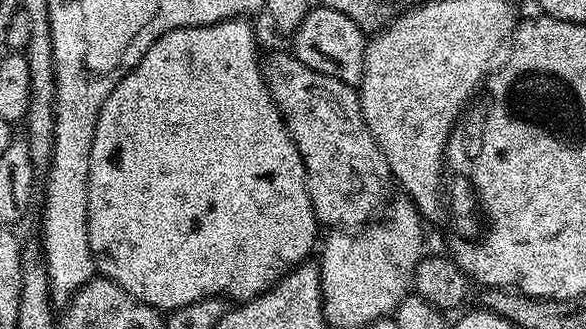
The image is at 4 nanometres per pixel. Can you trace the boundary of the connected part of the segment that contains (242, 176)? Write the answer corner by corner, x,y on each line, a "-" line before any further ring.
239,17
237,19
225,19
219,23
204,25
203,27
181,27
164,33
150,46
148,53
144,53
144,57
138,64
119,81
116,89
112,89
108,101
104,101
104,105
98,114
96,133
92,137
92,153
88,161
88,217
86,218
88,221
88,245
90,246
90,252
94,255
94,266
105,278
112,280
113,283
119,283
139,303
147,303
157,307
163,313
175,311
184,305
192,305
192,301
200,301
201,299
225,297
230,301
245,301
247,299
255,299
257,295
263,295
287,271
297,267
299,263
307,262
309,255
306,254
313,249
314,238
317,237
318,230
320,230
320,224
314,215
310,194
306,188
306,166
302,160
302,155
296,149
296,145
288,133
286,123
282,120
282,112
278,110
277,105
274,103
274,98
270,96
270,89
266,85
266,79
262,76
262,67
258,59
258,43
254,40
253,29
246,23
249,22
245,18

